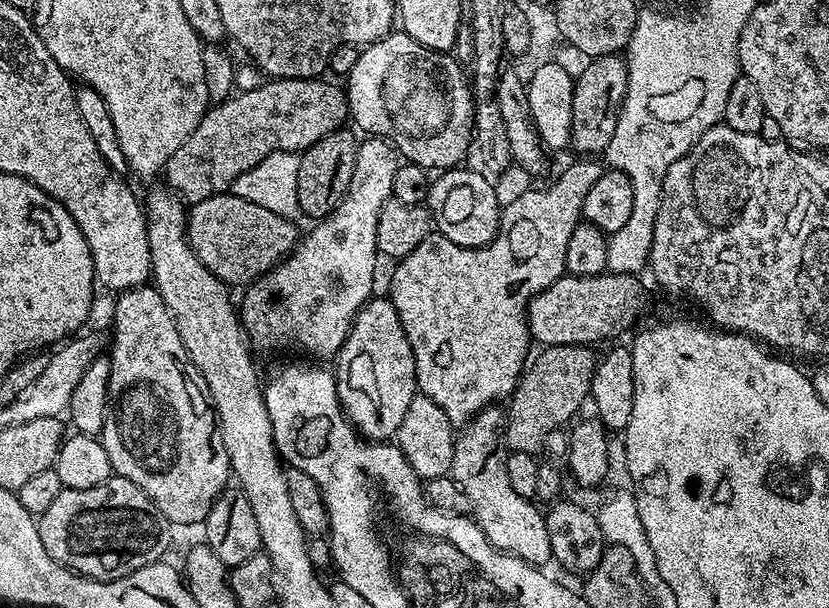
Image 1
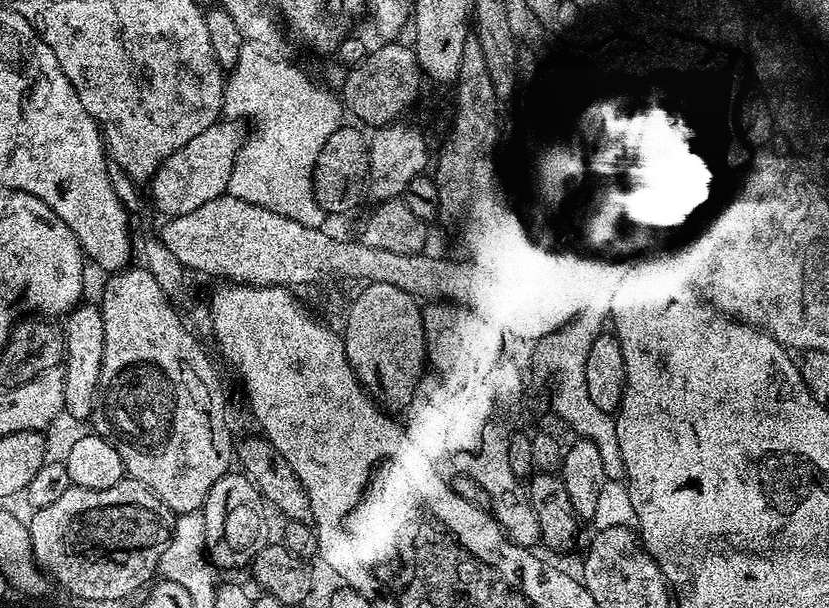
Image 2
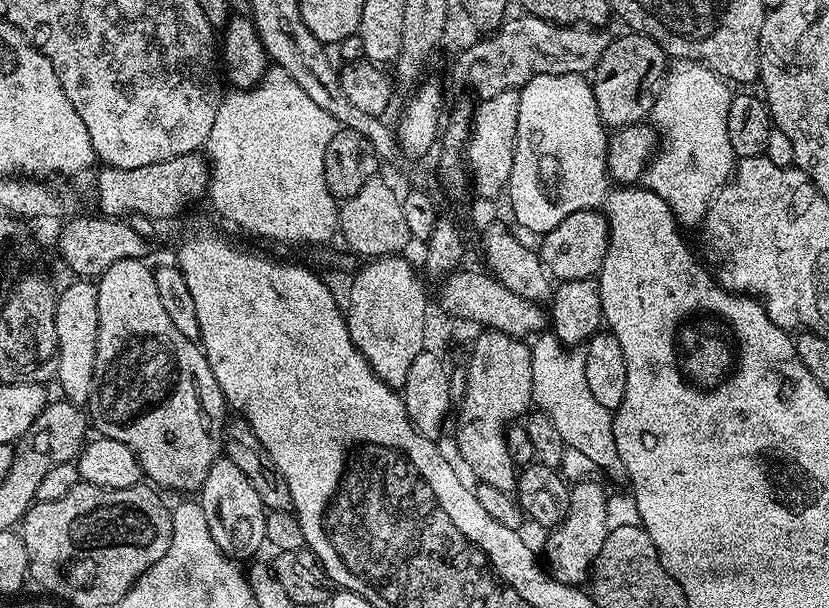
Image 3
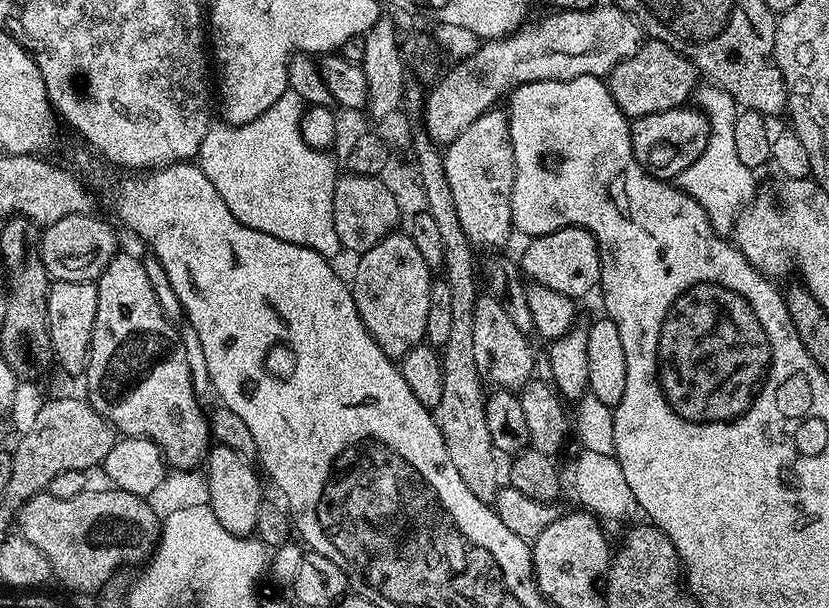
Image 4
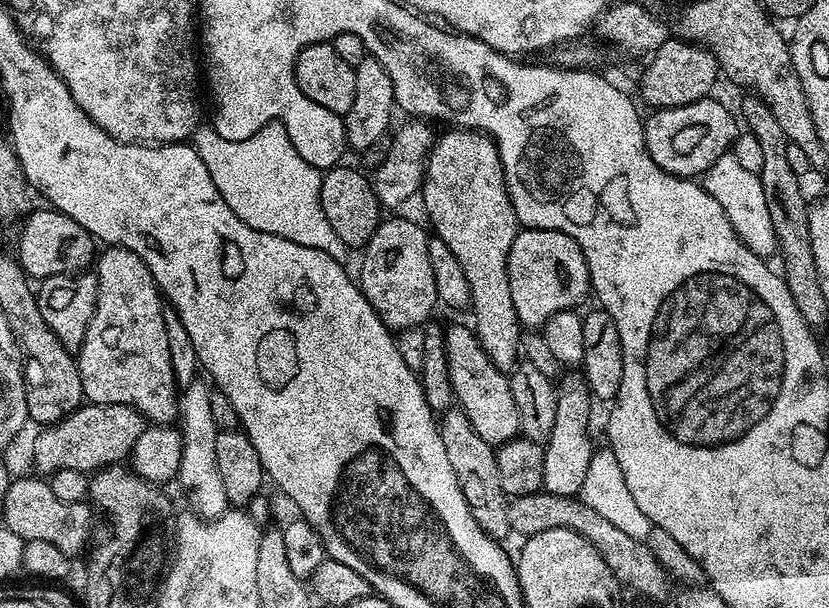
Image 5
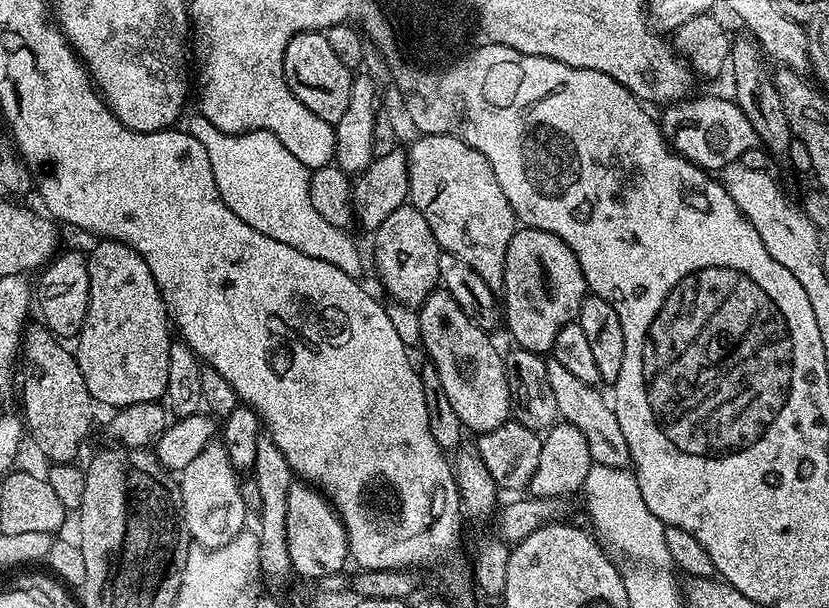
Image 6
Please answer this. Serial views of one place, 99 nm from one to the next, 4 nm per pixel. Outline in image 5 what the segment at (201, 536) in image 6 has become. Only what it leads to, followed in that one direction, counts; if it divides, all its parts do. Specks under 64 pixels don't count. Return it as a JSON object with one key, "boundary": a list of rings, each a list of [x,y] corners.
{"boundary":[[[194,379],[182,388],[178,396],[178,427],[184,438],[178,482],[188,491],[195,514],[211,521],[219,519],[229,511],[230,505],[226,490],[222,486],[222,478],[218,475],[218,461],[214,458],[214,442],[218,429],[214,414],[210,410],[210,394],[213,389],[207,383],[204,385],[201,380]]]}

